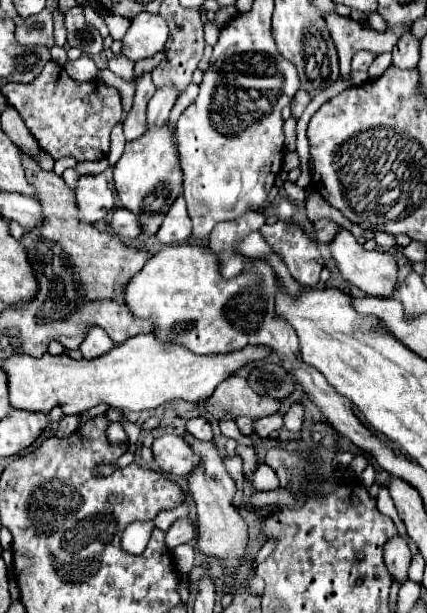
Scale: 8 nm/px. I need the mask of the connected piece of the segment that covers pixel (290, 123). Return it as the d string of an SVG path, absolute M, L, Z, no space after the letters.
M291 116L284 121L283 131L284 131L284 152L290 153L296 151L296 124L298 118Z

